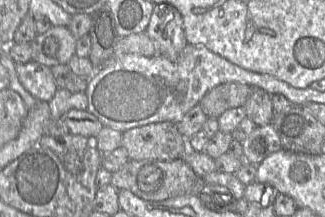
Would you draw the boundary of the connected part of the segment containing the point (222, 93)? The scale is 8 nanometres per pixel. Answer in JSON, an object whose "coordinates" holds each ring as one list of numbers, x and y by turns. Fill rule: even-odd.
{"coordinates":[[228,82,220,84,208,91,199,104,204,113,209,117,218,118,226,110,242,107,253,87,239,82]]}

